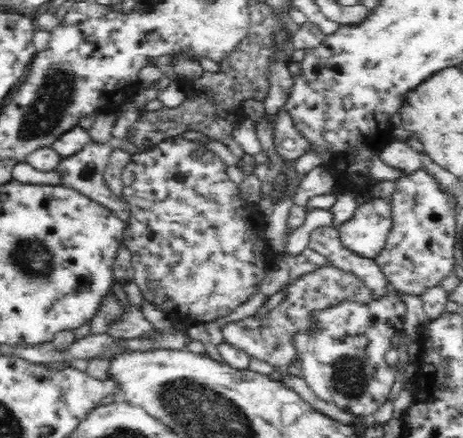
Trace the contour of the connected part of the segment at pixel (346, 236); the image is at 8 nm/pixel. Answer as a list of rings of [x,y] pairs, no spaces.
[[[373,198],[361,205],[351,219],[338,226],[338,230],[347,249],[375,260],[387,245],[394,226],[393,198]]]

